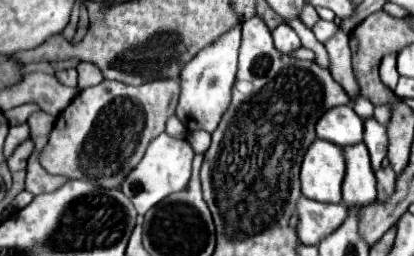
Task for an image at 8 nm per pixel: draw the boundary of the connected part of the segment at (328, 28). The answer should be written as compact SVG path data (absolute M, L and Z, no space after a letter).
M320 20L320 22L312 28L312 32L314 32L316 38L324 44L324 42L328 42L328 40L338 32L338 26L336 26L334 22L324 22L324 20Z

